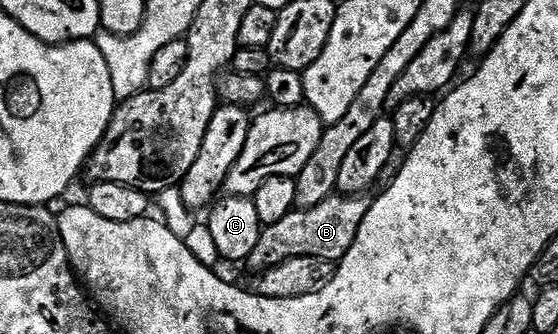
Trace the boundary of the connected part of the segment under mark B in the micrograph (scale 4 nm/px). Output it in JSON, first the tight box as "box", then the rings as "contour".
{"box":[248,195,370,271],"contour":[[[334,195],[323,199],[323,203],[310,209],[294,208],[292,213],[279,219],[279,223],[271,223],[262,228],[259,243],[255,243],[255,249],[251,251],[248,264],[254,265],[257,271],[264,271],[271,265],[278,265],[296,257],[322,257],[325,261],[334,263],[341,261],[347,255],[351,243],[355,243],[355,235],[367,215],[370,204],[370,198],[365,195]]]}

